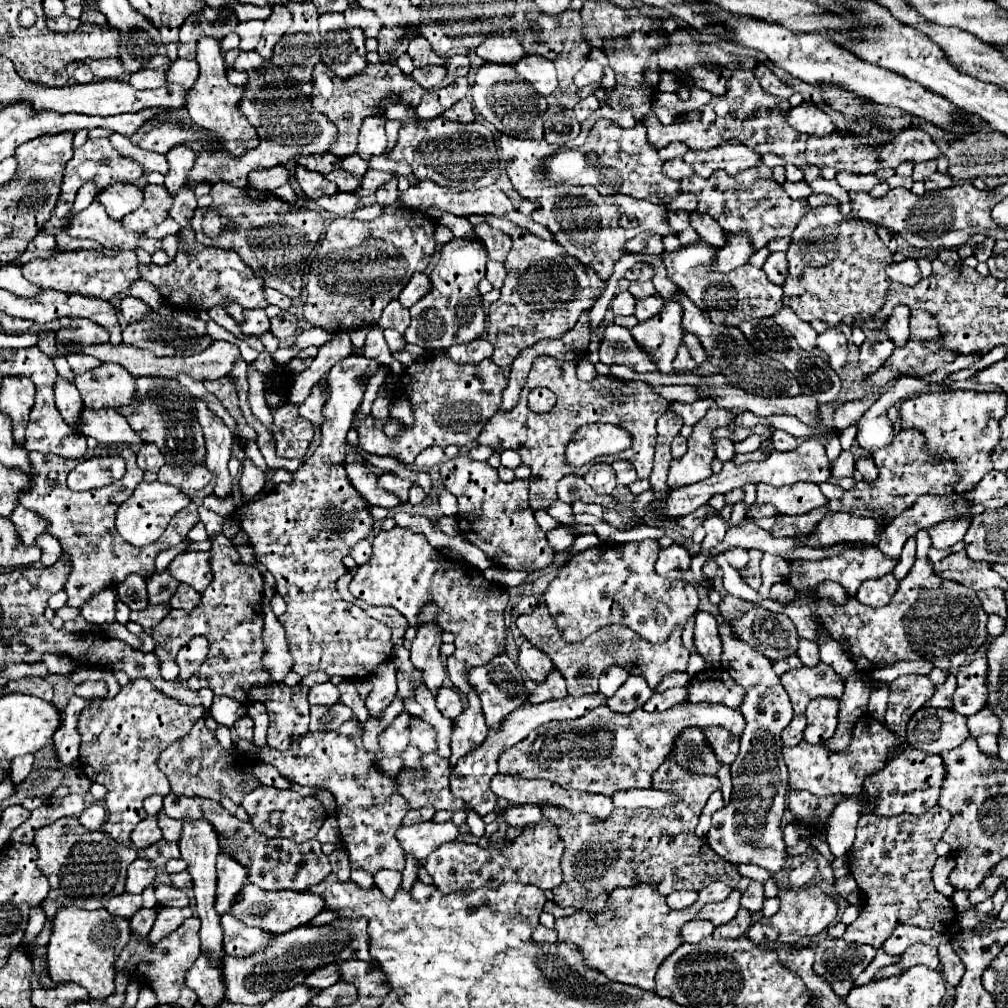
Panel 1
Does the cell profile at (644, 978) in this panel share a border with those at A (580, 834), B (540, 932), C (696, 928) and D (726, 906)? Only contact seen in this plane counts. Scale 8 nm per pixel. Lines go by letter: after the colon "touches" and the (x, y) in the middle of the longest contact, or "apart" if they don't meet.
A: touches (635, 885)
B: touches (556, 933)
C: touches (682, 926)
D: touches (712, 902)

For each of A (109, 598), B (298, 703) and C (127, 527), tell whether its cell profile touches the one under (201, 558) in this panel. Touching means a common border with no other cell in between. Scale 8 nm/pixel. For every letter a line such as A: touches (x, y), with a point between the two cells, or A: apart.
A: apart
B: touches (211, 572)
C: apart

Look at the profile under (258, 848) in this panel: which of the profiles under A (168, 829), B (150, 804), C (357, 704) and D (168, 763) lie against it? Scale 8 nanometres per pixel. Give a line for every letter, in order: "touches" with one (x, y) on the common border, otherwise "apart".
A: touches (171, 817)
B: touches (162, 803)
C: apart
D: touches (195, 795)

